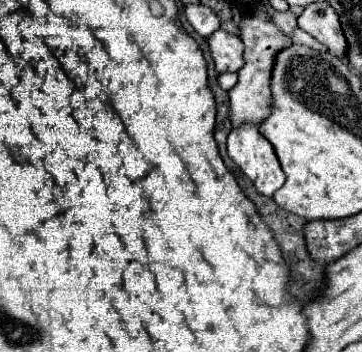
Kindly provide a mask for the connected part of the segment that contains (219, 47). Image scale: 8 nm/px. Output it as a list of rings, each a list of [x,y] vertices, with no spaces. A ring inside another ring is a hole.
[[[223,29],[213,33],[209,39],[211,57],[215,61],[215,69],[219,73],[237,73],[245,61],[243,61],[243,41]]]

